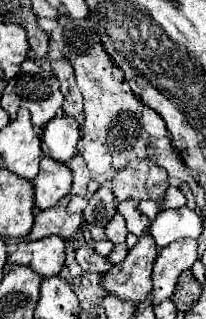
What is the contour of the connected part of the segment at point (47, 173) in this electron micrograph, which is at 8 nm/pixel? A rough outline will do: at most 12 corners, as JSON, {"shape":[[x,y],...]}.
{"shape":[[45,156],[33,180],[35,206],[69,194],[71,170]]}

